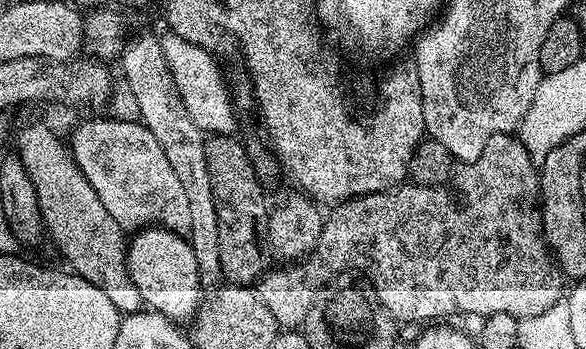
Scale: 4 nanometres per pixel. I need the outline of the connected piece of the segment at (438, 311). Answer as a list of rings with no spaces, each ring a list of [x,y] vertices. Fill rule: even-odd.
[[[508,132],[492,134],[492,138],[488,138],[488,146],[484,146],[484,154],[480,154],[480,158],[463,163],[445,186],[429,188],[413,182],[403,182],[398,187],[390,188],[386,192],[358,196],[354,200],[344,200],[340,204],[333,205],[329,211],[322,226],[320,242],[317,248],[310,253],[305,263],[298,262],[293,266],[278,266],[282,267],[278,269],[275,267],[273,270],[267,271],[256,285],[258,297],[266,303],[268,310],[272,310],[279,329],[301,329],[306,323],[306,316],[310,312],[310,307],[314,305],[316,299],[314,291],[325,280],[332,279],[334,272],[346,272],[349,268],[359,268],[367,276],[363,277],[373,287],[380,290],[382,305],[394,315],[395,320],[403,325],[414,324],[417,320],[434,322],[437,321],[434,320],[437,316],[461,318],[468,313],[479,313],[486,317],[492,314],[512,314],[518,320],[531,320],[533,316],[544,314],[544,310],[552,310],[552,306],[556,306],[563,299],[564,288],[562,292],[562,280],[564,281],[564,273],[558,261],[555,260],[554,253],[551,252],[550,246],[546,242],[546,232],[542,229],[540,172],[536,167],[536,161],[528,154],[528,150],[517,135]]]

